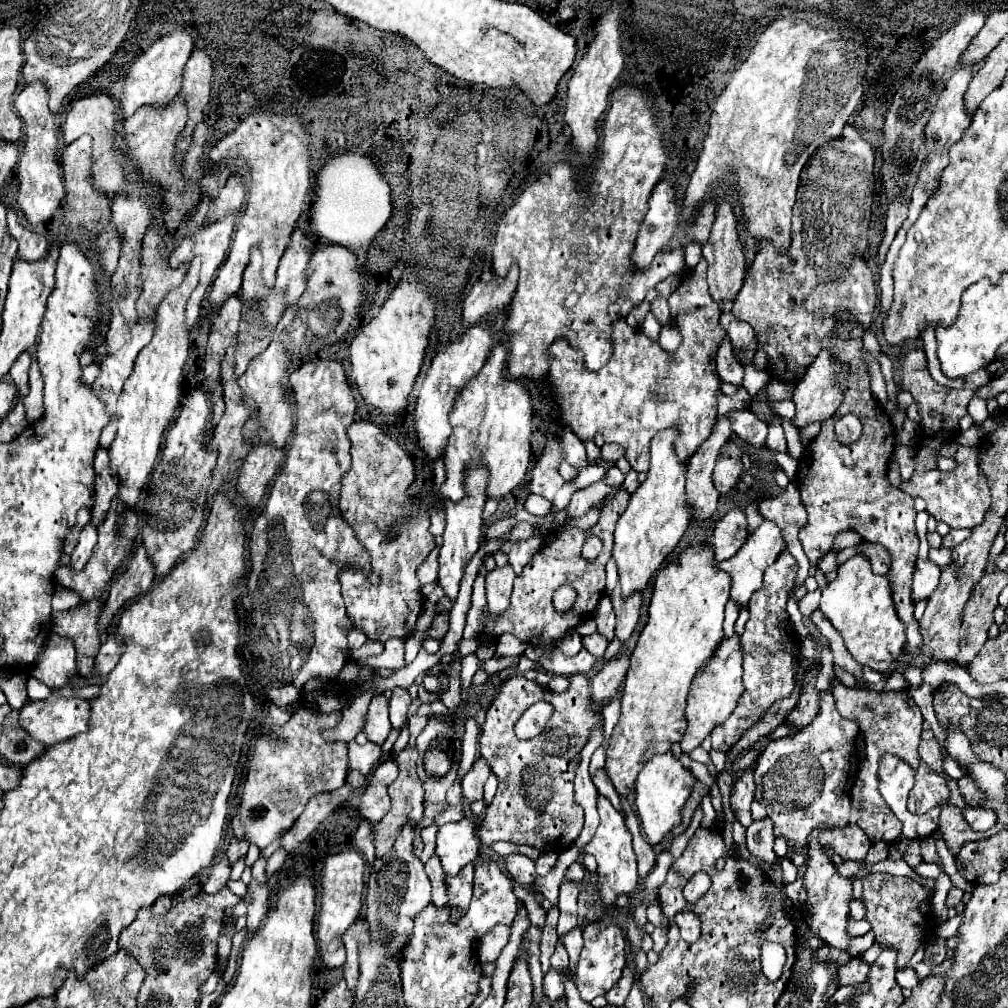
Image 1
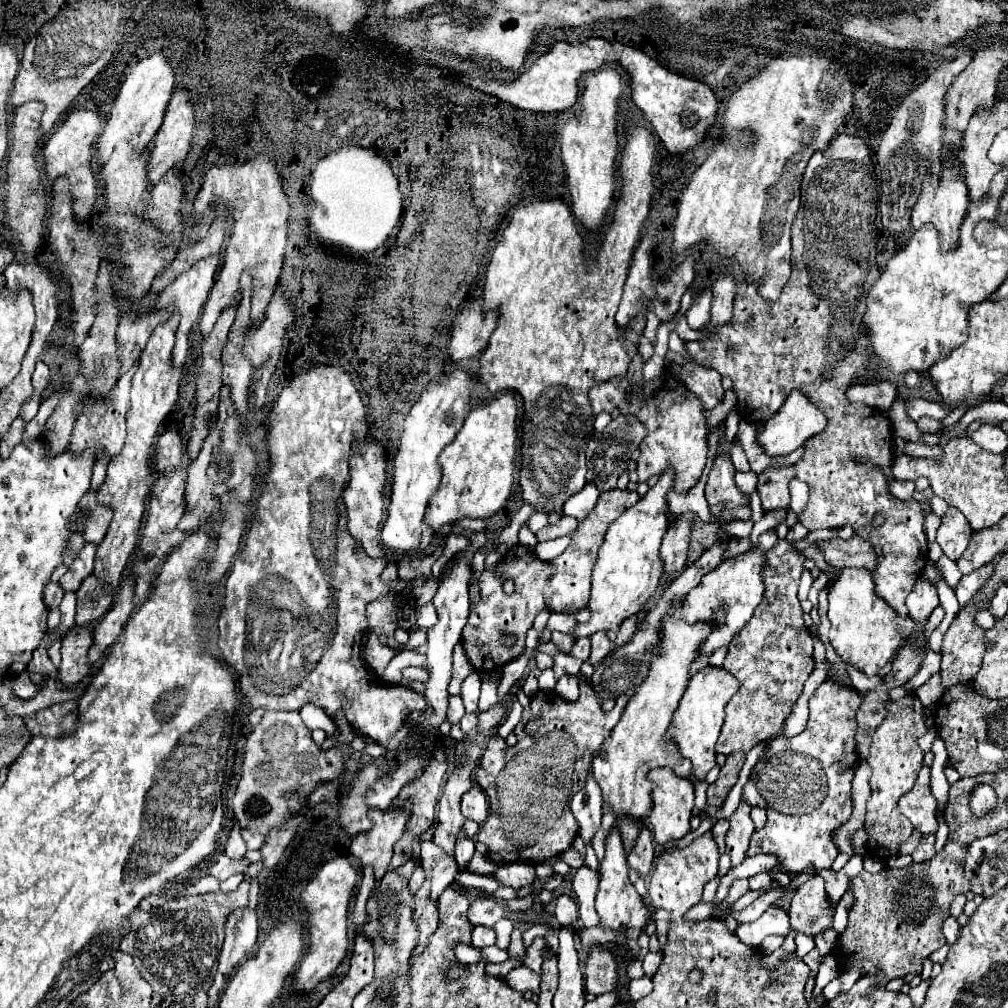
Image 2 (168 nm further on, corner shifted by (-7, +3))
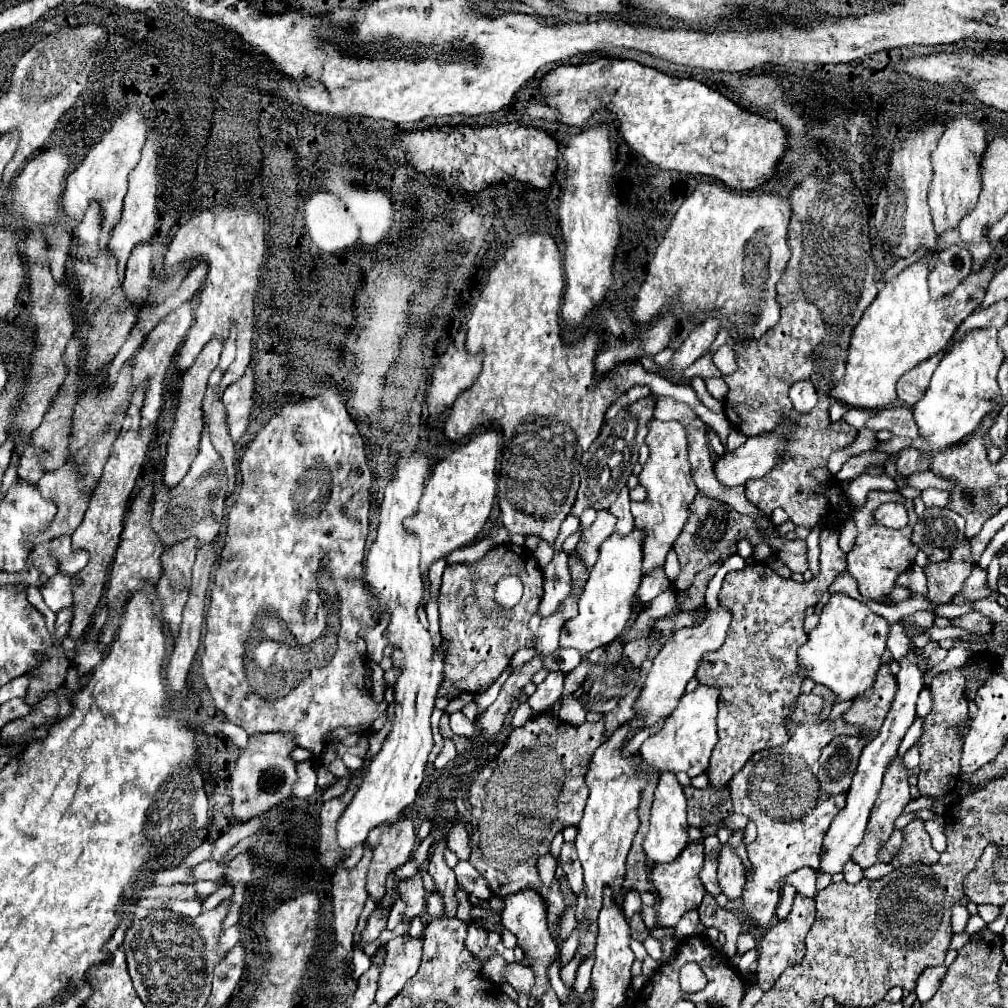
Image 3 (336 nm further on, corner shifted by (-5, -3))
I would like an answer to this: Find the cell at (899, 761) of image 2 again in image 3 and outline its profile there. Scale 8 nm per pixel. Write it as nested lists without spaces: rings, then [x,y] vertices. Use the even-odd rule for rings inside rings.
[[[893,760],[891,766],[887,768],[885,776],[883,776],[883,786],[881,786],[881,792],[877,796],[877,802],[871,810],[871,816],[869,816],[869,826],[865,828],[865,838],[861,840],[861,844],[857,846],[857,850],[853,850],[853,862],[859,864],[861,868],[869,868],[873,866],[877,860],[877,852],[879,848],[889,840],[891,832],[893,832],[893,822],[897,820],[897,816],[903,812],[903,808],[907,806],[909,802],[909,782],[907,782],[907,770],[903,768],[903,762],[901,760]]]

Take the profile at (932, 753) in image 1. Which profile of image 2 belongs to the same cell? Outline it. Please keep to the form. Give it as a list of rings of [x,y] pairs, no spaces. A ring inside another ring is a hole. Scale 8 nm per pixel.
[[[923,766],[913,792],[907,792],[899,798],[899,812],[905,814],[922,834],[935,834],[938,829],[935,816],[937,800],[931,794],[929,780],[931,780],[931,766]]]

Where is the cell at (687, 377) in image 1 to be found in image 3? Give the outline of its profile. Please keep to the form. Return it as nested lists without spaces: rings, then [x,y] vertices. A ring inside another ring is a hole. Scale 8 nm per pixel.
[[[649,420],[647,446],[649,446],[649,460],[643,464],[643,470],[641,470],[641,474],[639,474],[639,484],[645,486],[647,498],[645,498],[643,502],[631,502],[631,514],[633,514],[633,518],[635,518],[635,528],[639,528],[639,530],[645,534],[645,538],[643,538],[643,576],[649,574],[649,570],[653,570],[653,566],[665,566],[665,558],[667,558],[667,554],[669,554],[669,550],[671,550],[671,546],[673,546],[673,542],[675,542],[675,538],[677,538],[679,532],[683,530],[683,524],[685,524],[685,520],[687,520],[687,516],[689,516],[689,504],[691,504],[691,500],[693,500],[695,494],[697,494],[697,488],[695,488],[695,484],[693,484],[693,478],[691,478],[691,466],[689,466],[689,460],[687,460],[687,434],[685,434],[685,428],[683,428],[679,422]]]

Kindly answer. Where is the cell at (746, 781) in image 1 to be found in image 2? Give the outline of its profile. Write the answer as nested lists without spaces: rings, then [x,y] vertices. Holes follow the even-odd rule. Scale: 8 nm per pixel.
[[[741,800],[737,810],[729,818],[731,828],[729,828],[725,840],[727,840],[727,854],[731,856],[731,866],[739,866],[745,860],[745,852],[749,848],[749,838],[755,832],[749,812],[751,812],[751,806],[743,804],[743,800]]]

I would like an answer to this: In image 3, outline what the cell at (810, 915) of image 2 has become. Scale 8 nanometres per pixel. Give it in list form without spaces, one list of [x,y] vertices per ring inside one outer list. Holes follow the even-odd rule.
[[[797,894],[789,918],[767,930],[767,934],[761,940],[761,950],[759,950],[759,958],[757,958],[757,984],[761,986],[763,992],[767,992],[777,982],[777,978],[781,976],[781,972],[787,966],[801,962],[801,958],[805,954],[805,936],[811,930],[813,922],[815,922],[815,900],[811,900],[803,894]]]

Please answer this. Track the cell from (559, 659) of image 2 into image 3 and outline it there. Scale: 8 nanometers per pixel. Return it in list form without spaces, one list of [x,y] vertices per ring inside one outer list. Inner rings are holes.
[[[549,672],[543,684],[537,686],[537,690],[529,696],[527,704],[535,714],[541,714],[541,710],[549,710],[553,702],[561,696],[563,692],[563,674],[561,672]]]

